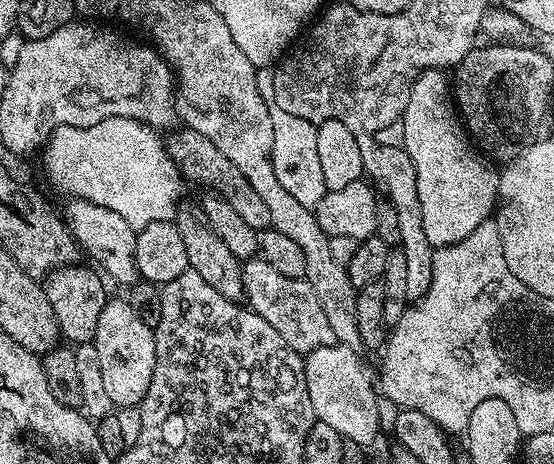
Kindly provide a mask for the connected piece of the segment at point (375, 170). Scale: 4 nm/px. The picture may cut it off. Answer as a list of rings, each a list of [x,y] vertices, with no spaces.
[[[362,143],[361,153],[365,163],[365,171],[371,177],[378,176],[385,192],[389,195],[388,203],[392,205],[399,218],[399,233],[403,250],[403,258],[407,258],[407,294],[410,301],[416,302],[423,294],[427,294],[427,286],[431,286],[431,266],[434,249],[427,242],[427,233],[423,231],[423,214],[419,210],[419,186],[415,186],[415,166],[405,153],[404,147],[392,148],[389,144]]]

